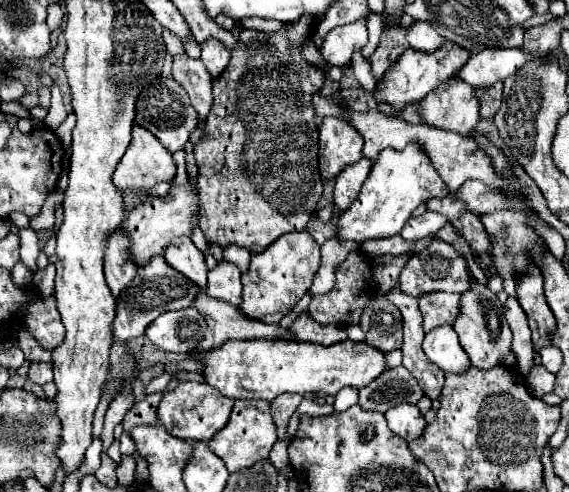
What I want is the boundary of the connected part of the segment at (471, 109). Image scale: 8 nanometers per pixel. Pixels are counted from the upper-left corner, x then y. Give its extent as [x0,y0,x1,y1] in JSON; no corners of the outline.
[420,79,480,135]

